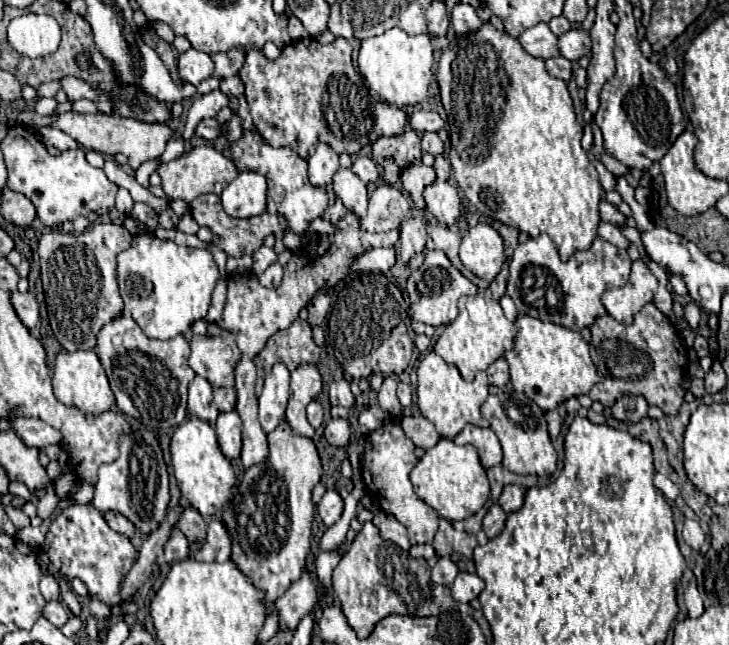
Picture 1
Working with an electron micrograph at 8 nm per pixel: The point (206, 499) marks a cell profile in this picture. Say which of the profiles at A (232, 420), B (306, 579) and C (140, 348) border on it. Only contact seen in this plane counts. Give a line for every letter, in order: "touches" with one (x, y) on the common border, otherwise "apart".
A: touches (219, 446)
B: apart
C: touches (178, 425)

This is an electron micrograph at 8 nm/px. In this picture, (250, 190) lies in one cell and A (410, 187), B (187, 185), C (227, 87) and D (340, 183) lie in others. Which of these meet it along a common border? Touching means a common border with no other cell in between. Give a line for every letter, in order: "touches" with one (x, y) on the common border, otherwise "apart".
A: apart
B: touches (229, 182)
C: apart
D: apart

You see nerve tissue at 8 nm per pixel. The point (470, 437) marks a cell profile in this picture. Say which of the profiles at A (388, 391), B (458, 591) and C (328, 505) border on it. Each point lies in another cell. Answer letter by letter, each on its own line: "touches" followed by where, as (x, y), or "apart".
A: apart
B: apart
C: apart

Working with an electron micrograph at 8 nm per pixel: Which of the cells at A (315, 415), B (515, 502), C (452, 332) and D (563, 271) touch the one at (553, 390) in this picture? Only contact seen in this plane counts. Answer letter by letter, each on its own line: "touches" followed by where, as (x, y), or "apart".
A: apart
B: apart
C: touches (513, 339)
D: touches (549, 320)

